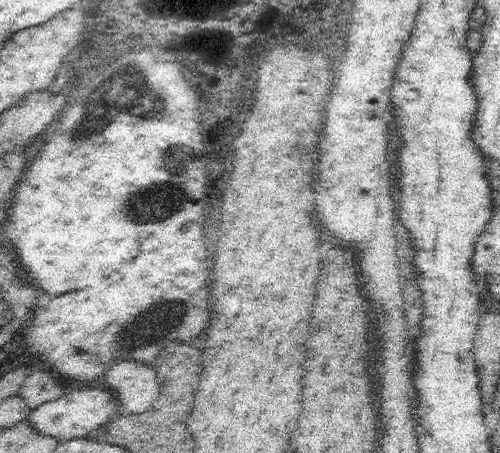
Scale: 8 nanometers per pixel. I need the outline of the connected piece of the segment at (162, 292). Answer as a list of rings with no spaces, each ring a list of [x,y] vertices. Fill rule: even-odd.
[[[192,222],[182,224],[182,228],[170,228],[170,232],[162,232],[162,236],[146,236],[146,240],[142,240],[142,248],[138,248],[138,256],[126,264],[126,272],[92,278],[90,284],[82,284],[80,290],[48,296],[48,300],[44,300],[42,292],[40,302],[36,304],[34,326],[22,336],[22,340],[28,340],[27,352],[38,352],[40,359],[51,364],[49,368],[59,371],[64,379],[78,386],[96,379],[118,358],[137,358],[153,364],[166,342],[174,338],[193,340],[210,324],[208,296],[211,296],[210,286],[213,285],[210,282],[213,267],[208,260],[208,246],[202,232],[204,226],[200,222]]]

